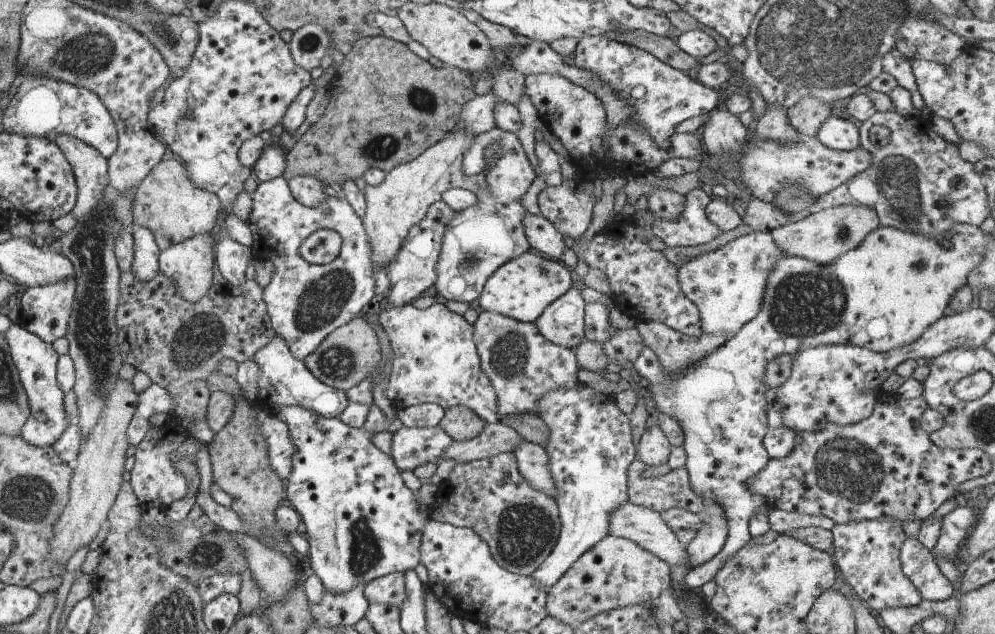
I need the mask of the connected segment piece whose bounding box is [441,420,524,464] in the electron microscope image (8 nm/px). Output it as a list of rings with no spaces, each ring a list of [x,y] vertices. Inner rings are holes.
[[[500,420],[488,423],[482,432],[467,441],[454,441],[443,454],[443,459],[455,460],[458,464],[476,459],[493,457],[502,453],[514,453],[523,443],[520,431]]]

